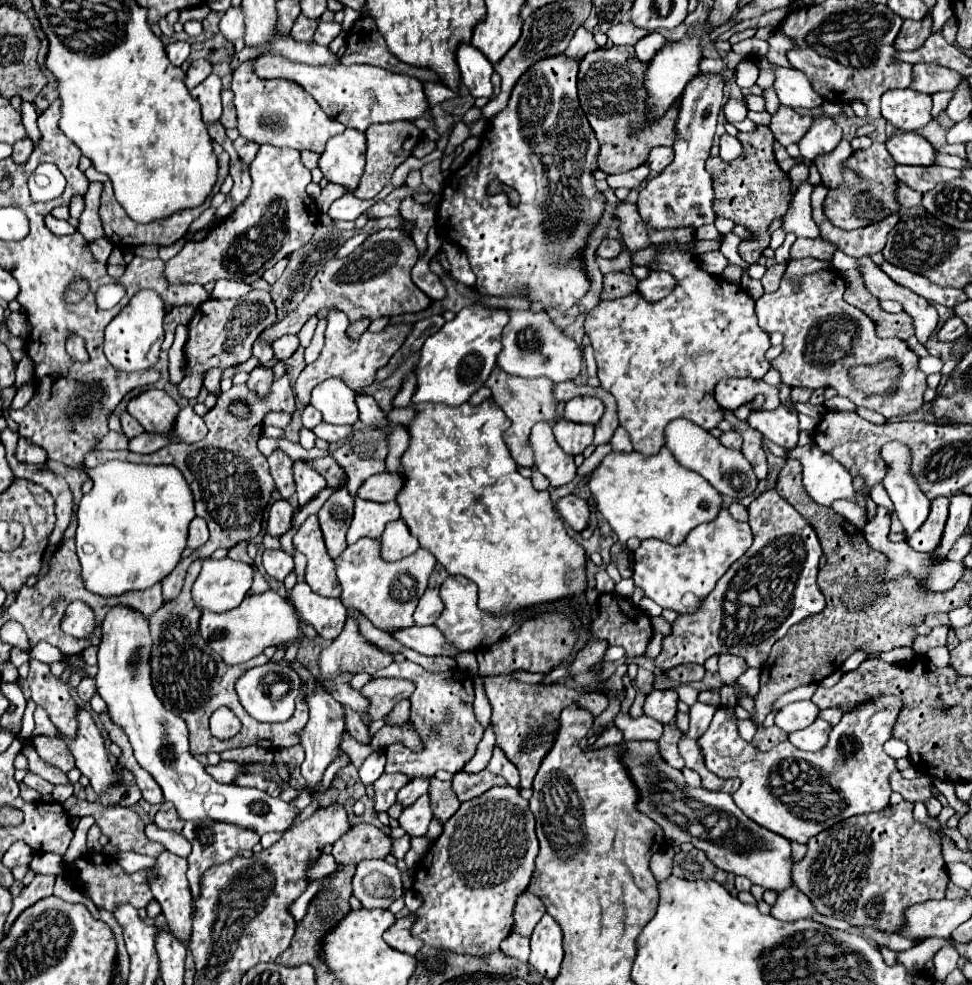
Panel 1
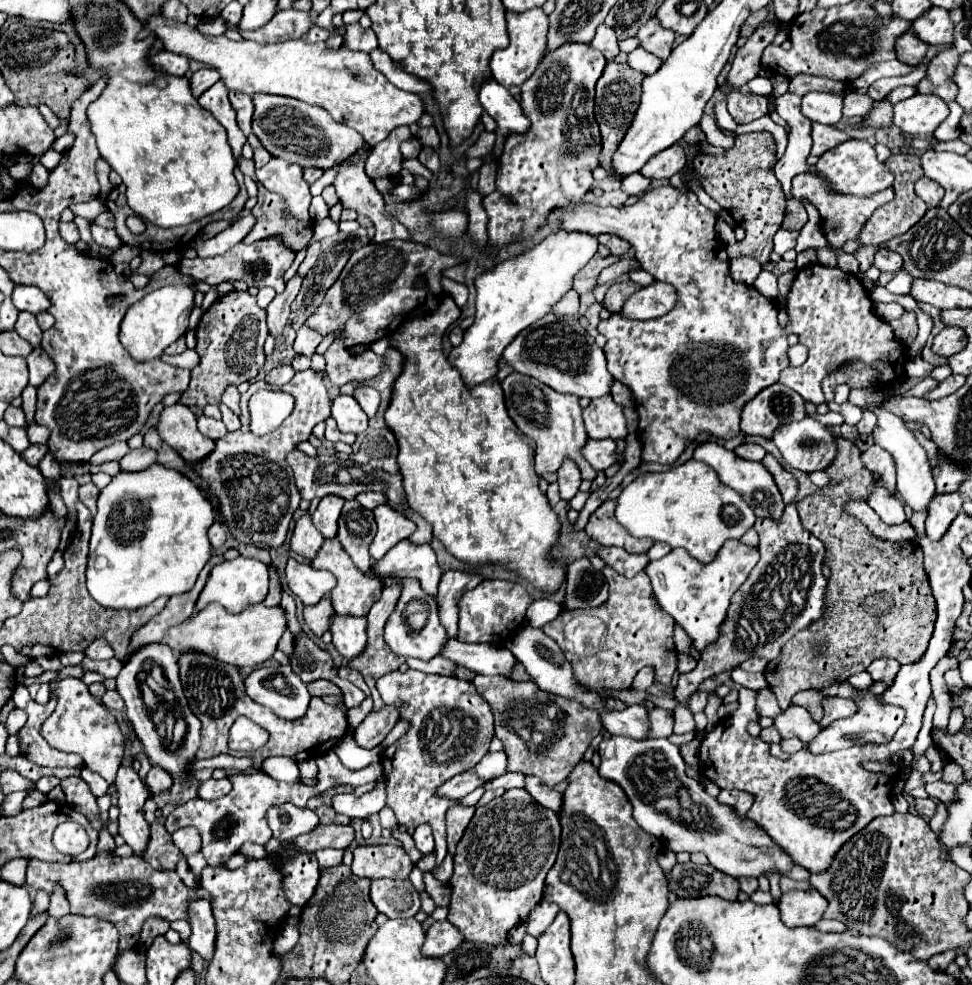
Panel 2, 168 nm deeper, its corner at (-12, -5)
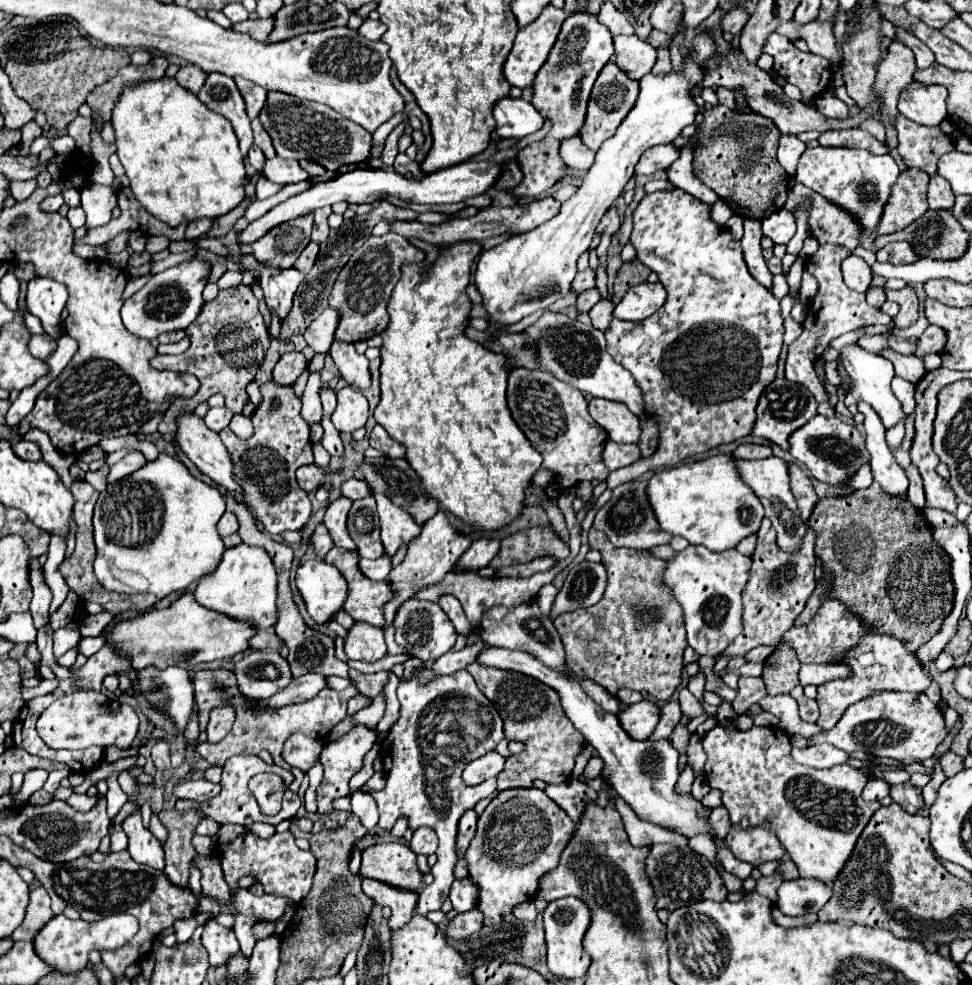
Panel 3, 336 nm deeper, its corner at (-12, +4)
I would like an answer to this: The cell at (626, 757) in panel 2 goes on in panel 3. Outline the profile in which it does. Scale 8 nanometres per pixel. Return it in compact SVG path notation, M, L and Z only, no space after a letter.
M488 647L484 653L480 653L478 663L482 665L494 665L496 669L508 669L508 671L518 671L524 675L530 675L544 685L552 687L562 701L564 713L572 721L572 725L582 733L588 745L592 745L598 755L604 761L602 777L608 777L614 791L646 821L660 825L664 829L676 831L680 835L686 835L692 839L698 833L712 835L708 829L706 819L700 817L700 811L704 805L692 795L678 795L674 791L674 785L678 781L678 751L664 739L664 741L636 741L624 733L624 729L618 723L618 717L612 713L606 713L600 709L600 705L594 703L592 697L586 695L580 683L568 679L564 673L556 669L548 669L542 665L536 657L524 653L524 651L514 651L514 649L500 649L500 647Z

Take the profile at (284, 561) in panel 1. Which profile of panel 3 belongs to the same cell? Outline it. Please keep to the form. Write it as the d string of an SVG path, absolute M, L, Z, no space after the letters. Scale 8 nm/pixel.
M320 559L306 561L298 567L296 587L316 623L328 623L344 609L348 599L348 585L342 573Z

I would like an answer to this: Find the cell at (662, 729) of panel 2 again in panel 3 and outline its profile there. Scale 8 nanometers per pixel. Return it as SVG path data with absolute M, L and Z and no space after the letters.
M642 699L640 703L634 703L634 705L626 707L626 709L618 715L618 721L620 721L620 725L624 727L624 731L626 731L632 739L644 741L644 739L650 737L652 729L656 727L658 713L660 713L660 709L658 709L652 701Z

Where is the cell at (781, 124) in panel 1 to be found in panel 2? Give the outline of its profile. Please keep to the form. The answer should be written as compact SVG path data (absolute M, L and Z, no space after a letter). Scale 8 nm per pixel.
M812 122L812 152L814 156L824 154L826 150L830 150L832 146L840 144L846 140L846 132L838 130L836 126L824 126L818 122Z

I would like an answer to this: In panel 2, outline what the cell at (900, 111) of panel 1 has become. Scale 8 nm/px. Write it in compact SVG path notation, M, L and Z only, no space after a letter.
M914 94L894 106L892 124L912 136L930 136L948 116L948 106L938 96Z

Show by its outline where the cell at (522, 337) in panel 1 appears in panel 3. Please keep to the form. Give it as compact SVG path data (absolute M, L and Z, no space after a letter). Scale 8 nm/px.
M544 313L534 325L530 325L524 331L524 335L536 341L540 365L548 373L552 373L556 379L580 389L584 395L620 401L634 415L644 413L642 389L636 385L630 371L626 371L622 365L618 365L610 357L610 353L606 351L606 339L602 331L578 319L570 319L568 315L562 315L562 313Z

